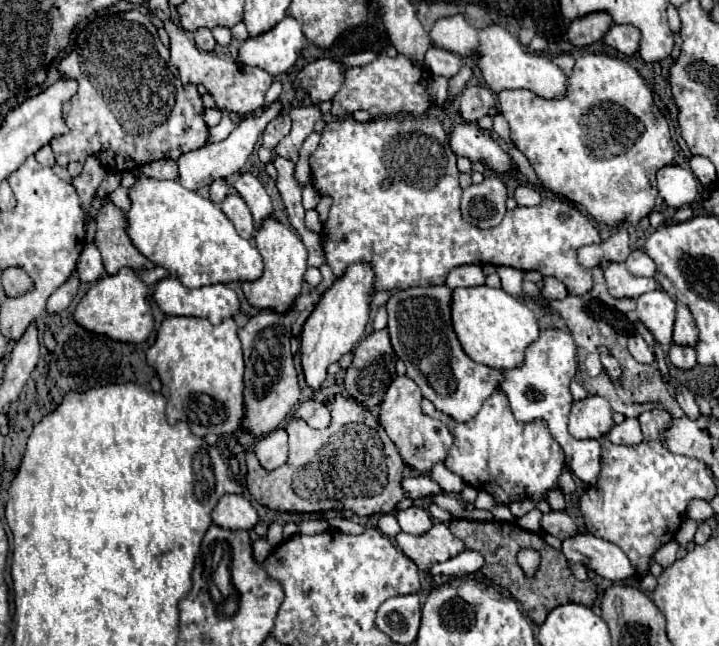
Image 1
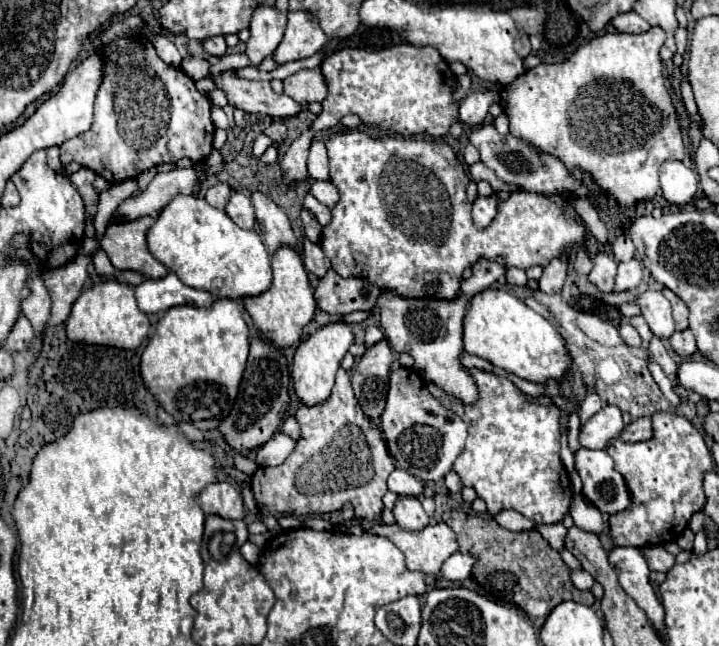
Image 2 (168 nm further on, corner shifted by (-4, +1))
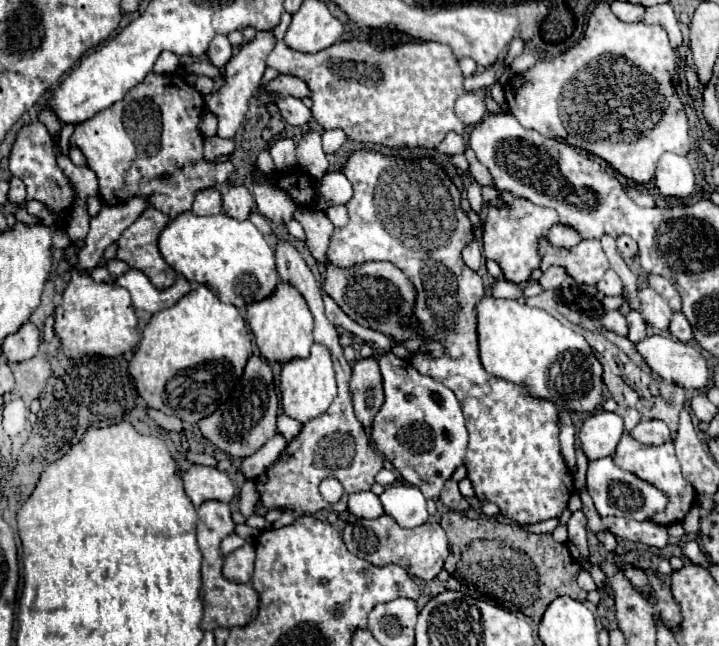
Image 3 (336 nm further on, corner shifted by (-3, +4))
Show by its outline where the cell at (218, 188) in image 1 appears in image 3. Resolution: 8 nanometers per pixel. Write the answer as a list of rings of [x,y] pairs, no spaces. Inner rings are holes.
[[[208,188],[208,190],[200,190],[196,194],[192,214],[210,216],[210,214],[220,214],[220,212],[222,212],[222,196],[218,190]]]

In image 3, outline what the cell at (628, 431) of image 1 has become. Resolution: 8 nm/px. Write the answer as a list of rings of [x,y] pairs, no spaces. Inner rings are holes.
[[[642,420],[630,434],[642,444],[652,444],[652,446],[672,442],[672,432],[662,420]]]

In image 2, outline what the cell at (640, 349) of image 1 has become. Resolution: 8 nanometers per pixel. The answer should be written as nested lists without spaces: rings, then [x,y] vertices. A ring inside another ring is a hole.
[[[623,323],[623,325],[619,327],[619,333],[621,333],[623,341],[625,341],[629,347],[641,349],[641,337],[639,337],[639,333],[637,333],[629,323]]]

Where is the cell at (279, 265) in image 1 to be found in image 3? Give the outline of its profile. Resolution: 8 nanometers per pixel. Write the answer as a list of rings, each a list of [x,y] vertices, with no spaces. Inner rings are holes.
[[[280,282],[270,298],[250,304],[246,308],[246,312],[248,312],[248,324],[250,324],[250,330],[256,338],[260,354],[268,362],[284,364],[294,358],[308,358],[310,356],[310,348],[314,344],[312,314],[308,312],[308,304],[304,304],[304,298],[300,296],[300,292],[296,292],[296,288]]]

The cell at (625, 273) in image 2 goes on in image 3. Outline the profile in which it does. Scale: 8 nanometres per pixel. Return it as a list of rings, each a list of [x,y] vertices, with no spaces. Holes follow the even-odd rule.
[[[612,268],[602,276],[602,280],[596,284],[596,288],[604,296],[622,296],[622,280]]]

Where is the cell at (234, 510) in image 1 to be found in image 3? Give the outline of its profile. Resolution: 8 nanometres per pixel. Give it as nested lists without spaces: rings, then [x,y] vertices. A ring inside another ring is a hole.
[[[192,464],[184,472],[182,480],[184,490],[194,506],[200,506],[206,500],[230,502],[234,496],[234,484],[230,482],[230,478],[224,472],[210,466]]]

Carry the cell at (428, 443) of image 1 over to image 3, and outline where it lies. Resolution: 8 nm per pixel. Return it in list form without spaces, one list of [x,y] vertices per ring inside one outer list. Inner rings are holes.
[[[392,352],[380,356],[378,364],[384,380],[384,406],[372,422],[372,442],[400,472],[402,480],[420,488],[426,498],[438,498],[446,480],[464,462],[468,446],[460,402],[444,384],[416,372],[408,360]]]

